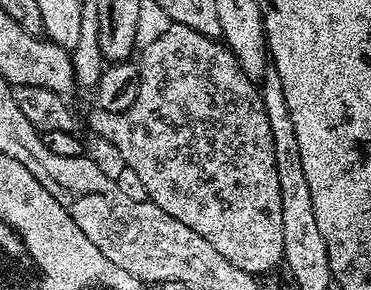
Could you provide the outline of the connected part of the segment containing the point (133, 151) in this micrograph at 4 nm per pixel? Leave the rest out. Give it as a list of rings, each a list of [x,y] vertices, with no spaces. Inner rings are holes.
[[[171,23],[168,30],[160,37],[154,38],[154,42],[150,42],[150,46],[143,48],[142,56],[144,56],[144,60],[142,59],[138,98],[134,98],[130,110],[111,112],[93,107],[92,113],[88,116],[89,129],[87,131],[93,136],[101,136],[114,142],[114,146],[118,146],[118,150],[122,153],[124,166],[134,170],[134,174],[138,174],[142,186],[146,186],[148,199],[162,210],[166,210],[166,214],[170,214],[170,218],[178,218],[178,222],[190,226],[190,230],[194,230],[194,234],[202,234],[202,238],[206,238],[206,242],[210,242],[210,246],[214,246],[214,250],[218,250],[218,254],[222,254],[222,258],[226,258],[226,262],[234,262],[234,266],[238,266],[238,270],[246,270],[253,274],[270,271],[276,263],[279,265],[284,259],[282,190],[278,190],[278,166],[274,166],[274,138],[270,134],[270,118],[266,118],[266,106],[260,97],[259,87],[253,81],[248,80],[246,74],[242,74],[242,70],[233,58],[232,51],[228,49],[227,44],[210,36],[203,36],[198,30],[192,30],[190,26]]]

